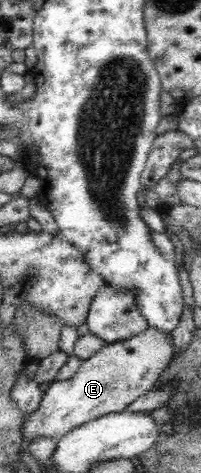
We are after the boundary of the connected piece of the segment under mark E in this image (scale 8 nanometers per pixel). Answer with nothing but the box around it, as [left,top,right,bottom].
[19,327,174,443]

